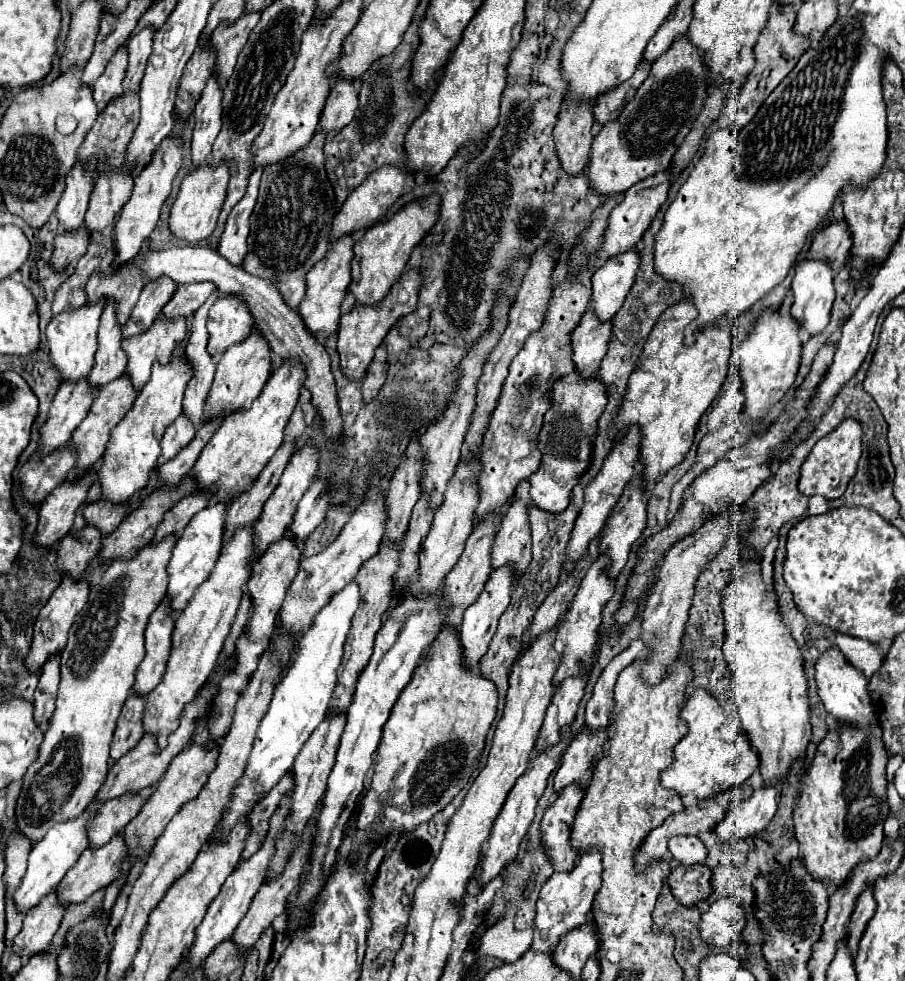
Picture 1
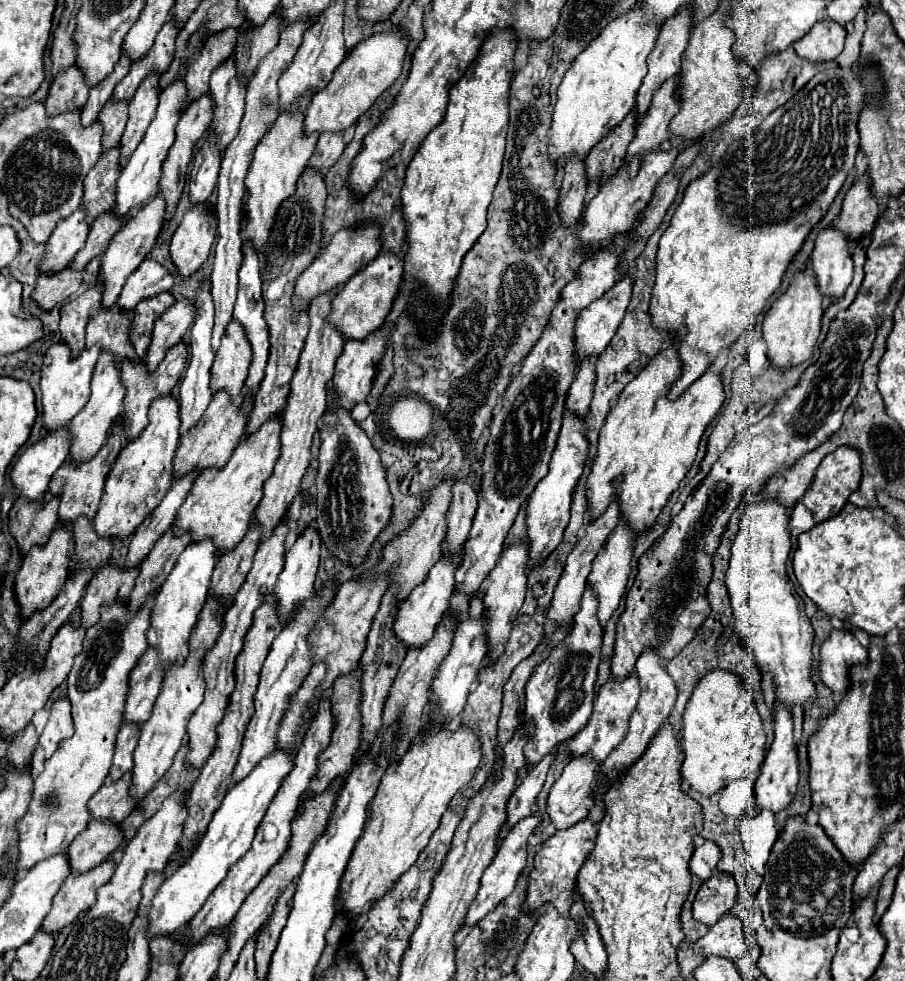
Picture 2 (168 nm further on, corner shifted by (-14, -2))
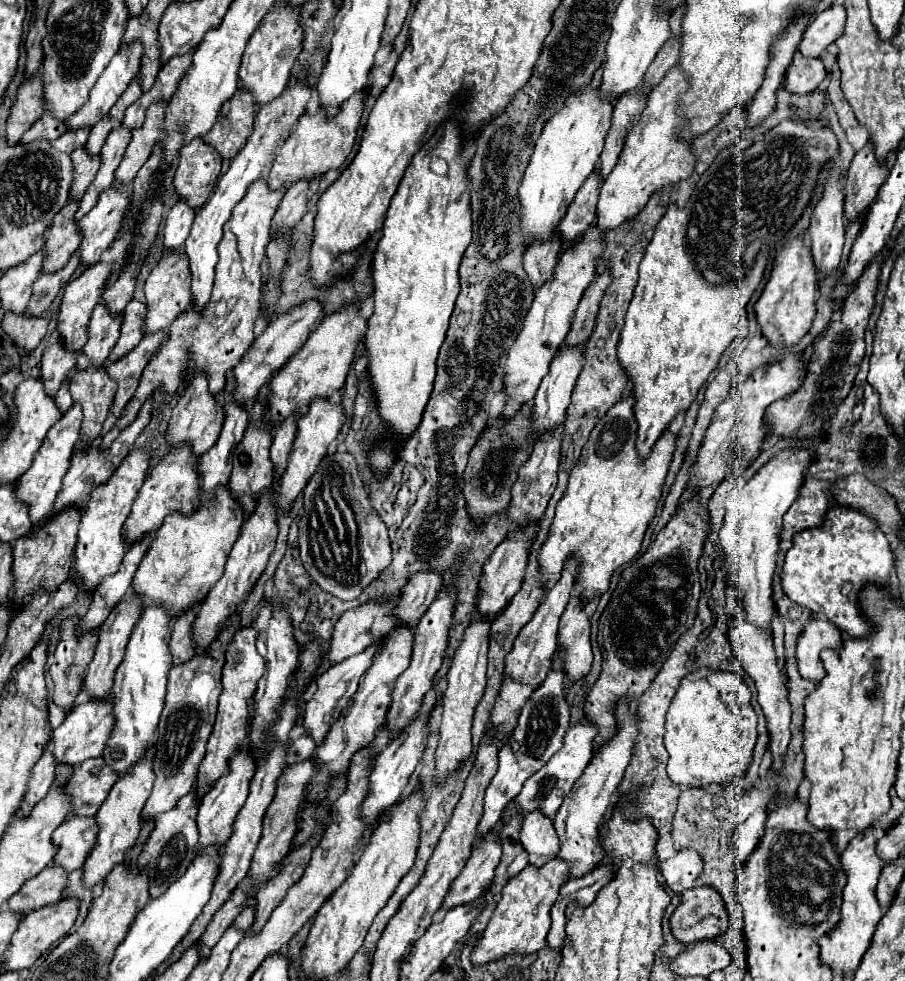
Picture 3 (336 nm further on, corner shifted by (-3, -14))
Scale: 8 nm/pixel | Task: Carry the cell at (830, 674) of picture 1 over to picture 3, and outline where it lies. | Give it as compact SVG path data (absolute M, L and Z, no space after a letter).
M811 620L797 642L799 674L805 680L819 682L825 676L821 652L825 648L839 650L843 646L841 632L827 620Z

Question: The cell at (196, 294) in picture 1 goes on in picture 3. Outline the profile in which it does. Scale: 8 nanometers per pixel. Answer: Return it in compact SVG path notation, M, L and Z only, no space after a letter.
M159 330L155 334L145 334L143 340L127 356L123 356L123 360L117 360L115 364L111 364L107 368L109 376L113 380L117 380L117 384L119 384L115 400L113 400L113 410L111 410L115 418L119 418L123 414L123 408L127 406L127 402L131 400L131 396L135 394L135 390L139 386L143 368L151 360L153 352L159 350L161 340L165 340L165 338L167 338L167 330Z

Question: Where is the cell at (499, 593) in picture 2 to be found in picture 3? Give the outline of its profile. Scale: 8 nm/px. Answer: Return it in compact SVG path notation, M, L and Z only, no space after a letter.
M479 612L471 620L471 624L465 630L463 642L455 652L455 662L449 670L449 688L443 694L443 722L441 722L441 740L437 748L437 774L435 782L443 782L445 776L457 768L461 760L465 760L471 754L471 720L473 710L483 696L485 684L487 684L487 648L489 648L489 634L491 632L491 620L483 620Z

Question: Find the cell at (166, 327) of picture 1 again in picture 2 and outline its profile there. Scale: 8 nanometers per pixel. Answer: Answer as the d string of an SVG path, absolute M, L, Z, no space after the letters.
M180 342L176 344L176 348L172 348L166 358L162 360L160 368L156 368L156 372L148 372L144 364L130 364L128 360L122 362L120 366L120 380L126 388L126 396L124 396L124 406L120 410L120 414L116 416L116 422L120 422L124 426L124 434L126 434L126 440L134 440L142 434L142 430L148 426L148 408L150 404L160 398L160 396L166 396L172 392L172 388L176 386L176 382L180 380L182 372L184 372L184 366L186 366L186 346Z

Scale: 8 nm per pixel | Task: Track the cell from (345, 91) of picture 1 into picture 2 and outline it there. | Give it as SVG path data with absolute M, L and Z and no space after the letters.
M338 132L338 136L322 134L318 138L314 156L310 156L310 160L308 160L308 168L316 168L316 170L322 170L322 174L326 174L336 164L336 160L340 158L340 154L344 150L342 136L344 136L344 132Z

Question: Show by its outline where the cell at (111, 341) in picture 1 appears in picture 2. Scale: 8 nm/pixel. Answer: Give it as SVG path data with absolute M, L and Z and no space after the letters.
M100 354L98 364L94 368L92 374L92 396L86 404L86 408L82 408L82 412L78 412L78 416L74 416L74 420L70 420L68 430L70 430L70 452L68 458L74 464L80 464L82 460L90 460L96 456L96 452L102 448L108 430L112 426L112 422L118 416L118 408L122 408L122 384L118 384L118 366L116 366L116 356L112 354Z

